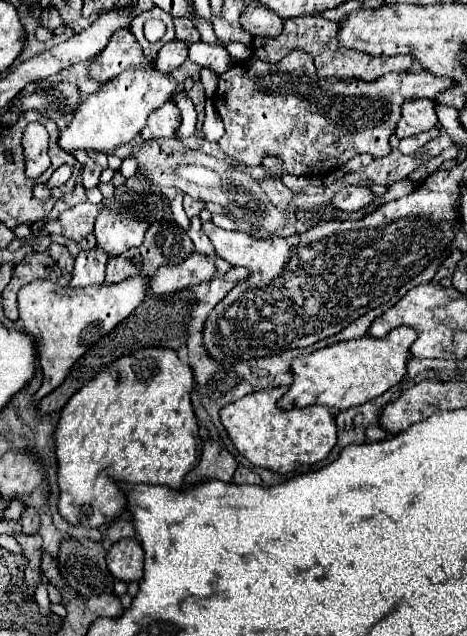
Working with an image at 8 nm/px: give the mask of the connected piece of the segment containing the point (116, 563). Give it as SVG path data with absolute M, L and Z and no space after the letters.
M120 539L116 541L110 551L106 553L108 571L124 581L140 581L142 579L142 565L144 565L144 551L138 539Z

